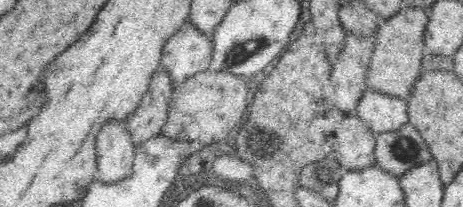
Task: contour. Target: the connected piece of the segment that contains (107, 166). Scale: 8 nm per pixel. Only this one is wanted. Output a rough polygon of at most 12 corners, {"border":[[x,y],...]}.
{"border":[[113,123],[97,137],[97,179],[132,175],[136,147]]}

